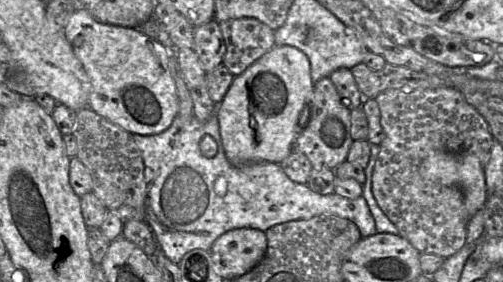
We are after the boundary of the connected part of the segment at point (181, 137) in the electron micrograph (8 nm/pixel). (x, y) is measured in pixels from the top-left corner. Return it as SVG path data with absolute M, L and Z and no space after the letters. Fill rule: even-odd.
M216 111L205 122L199 121L195 116L177 115L165 131L155 135L134 134L133 139L144 161L145 222L150 226L167 258L176 265L191 250L209 251L214 241L229 230L253 228L265 232L277 224L291 220L310 219L321 214L335 214L351 220L358 227L362 238L377 233L375 220L363 196L348 199L335 193L321 195L311 190L307 184L292 181L278 163L232 165L225 155ZM205 135L210 135L217 143L217 153L212 158L204 157L199 149L200 140Z

